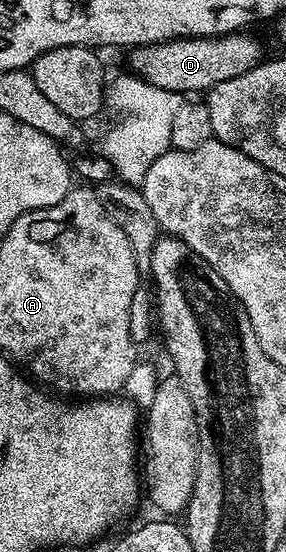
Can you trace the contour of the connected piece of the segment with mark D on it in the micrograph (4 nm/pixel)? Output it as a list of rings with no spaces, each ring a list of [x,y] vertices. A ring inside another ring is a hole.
[[[250,32],[219,34],[216,38],[174,38],[170,42],[154,42],[150,46],[135,46],[129,51],[129,69],[148,84],[156,84],[156,88],[168,88],[183,96],[189,95],[189,90],[209,92],[216,84],[224,80],[232,80],[232,76],[244,76],[244,72],[256,68],[263,62],[261,40],[246,33]]]

